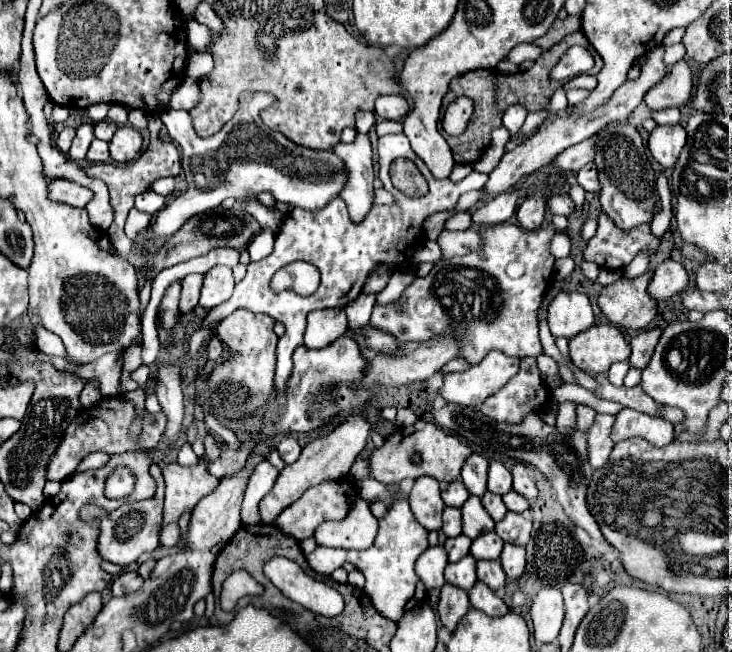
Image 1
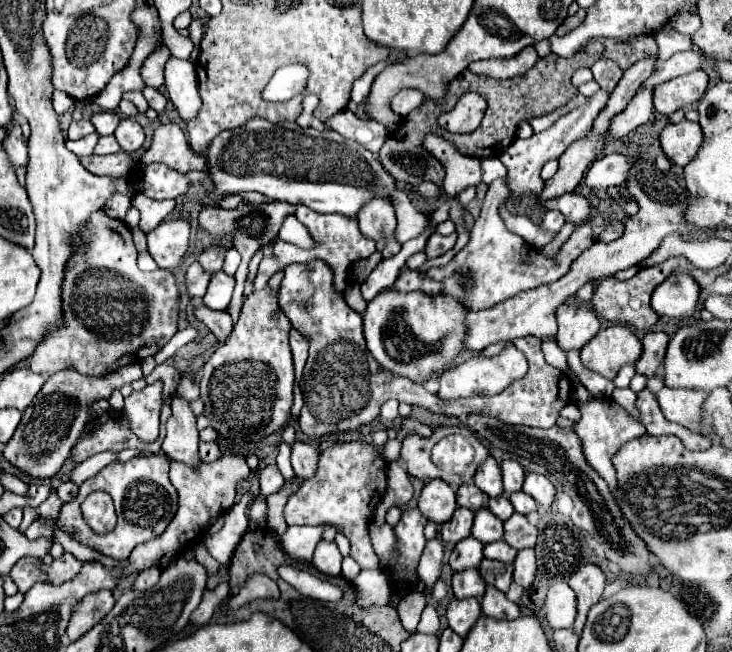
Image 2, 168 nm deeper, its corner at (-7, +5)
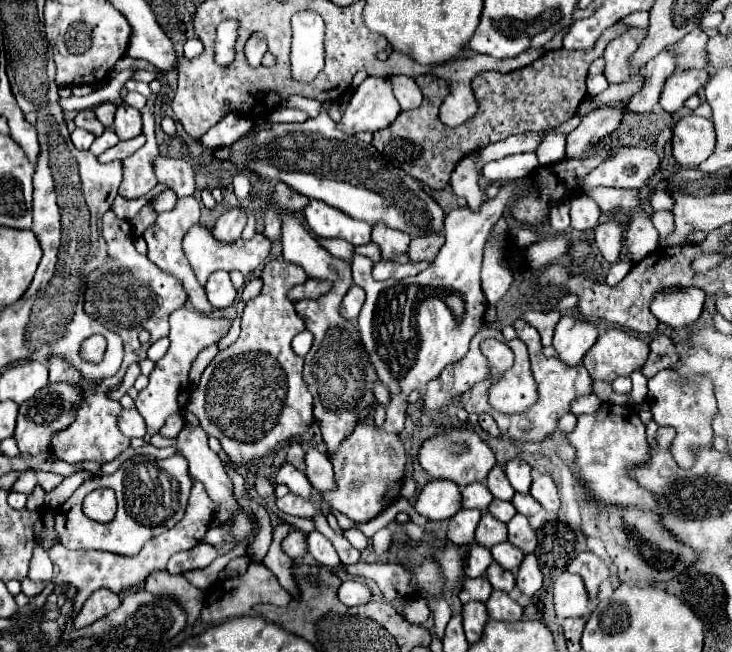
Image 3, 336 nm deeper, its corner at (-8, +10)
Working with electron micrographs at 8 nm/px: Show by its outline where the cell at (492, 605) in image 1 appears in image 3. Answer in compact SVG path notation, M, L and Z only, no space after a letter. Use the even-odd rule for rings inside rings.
M493 590L491 600L487 600L487 612L493 620L509 620L515 622L523 616L523 608L509 598L507 592Z

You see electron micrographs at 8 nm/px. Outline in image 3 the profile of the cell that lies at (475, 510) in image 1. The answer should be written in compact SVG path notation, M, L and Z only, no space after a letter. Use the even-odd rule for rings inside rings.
M483 512L483 520L479 522L479 528L475 532L475 540L485 548L501 544L507 540L507 526L499 520L493 520L489 512Z

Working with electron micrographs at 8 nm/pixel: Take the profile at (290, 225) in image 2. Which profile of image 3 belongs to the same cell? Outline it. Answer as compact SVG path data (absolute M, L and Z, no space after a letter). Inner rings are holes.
M319 238L319 242L337 258L343 258L343 260L351 260L351 254L353 254L353 244L341 240L341 238Z

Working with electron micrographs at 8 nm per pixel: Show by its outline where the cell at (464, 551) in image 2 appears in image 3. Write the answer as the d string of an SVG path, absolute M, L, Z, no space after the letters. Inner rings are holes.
M473 544L473 546L469 548L467 568L465 568L465 572L467 572L467 576L469 576L469 578L483 576L483 574L485 574L485 570L489 568L489 564L491 564L491 562L493 562L491 552L489 552L487 548L479 546L479 544Z

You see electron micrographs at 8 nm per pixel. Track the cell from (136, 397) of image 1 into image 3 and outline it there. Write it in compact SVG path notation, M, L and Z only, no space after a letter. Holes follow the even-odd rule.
M189 306L175 310L169 316L169 335L170 346L167 354L155 362L153 372L149 374L149 384L145 390L139 392L135 406L139 410L139 414L145 418L147 424L147 434L153 436L161 430L161 426L165 424L167 416L171 416L173 412L181 412L189 400L189 392L191 392L191 382L189 382L189 370L193 360L197 358L197 354L219 342L223 336L227 336L229 328L231 328L233 320L231 318L215 318L215 316L205 316L199 312L189 308Z

